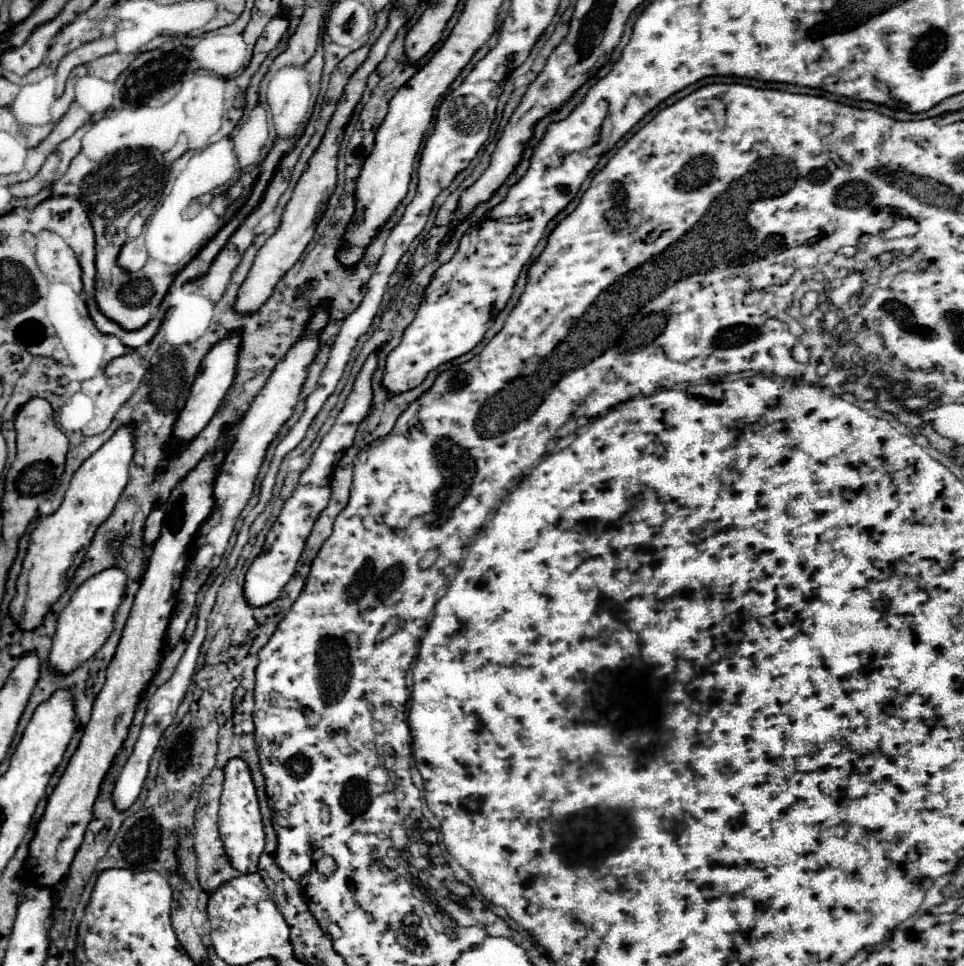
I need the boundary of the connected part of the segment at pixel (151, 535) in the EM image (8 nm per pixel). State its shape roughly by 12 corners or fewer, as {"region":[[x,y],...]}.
{"region":[[155,504],[155,512],[145,524],[145,542],[153,546],[159,538],[163,522],[163,506]]}

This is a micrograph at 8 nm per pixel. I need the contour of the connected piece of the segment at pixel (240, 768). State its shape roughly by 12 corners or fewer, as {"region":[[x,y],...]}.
{"region":[[245,760],[225,766],[219,832],[239,872],[265,846]]}

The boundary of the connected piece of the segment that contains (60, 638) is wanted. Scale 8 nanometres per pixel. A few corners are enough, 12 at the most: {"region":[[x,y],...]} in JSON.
{"region":[[127,574],[85,580],[57,620],[49,664],[71,672],[113,632]]}

